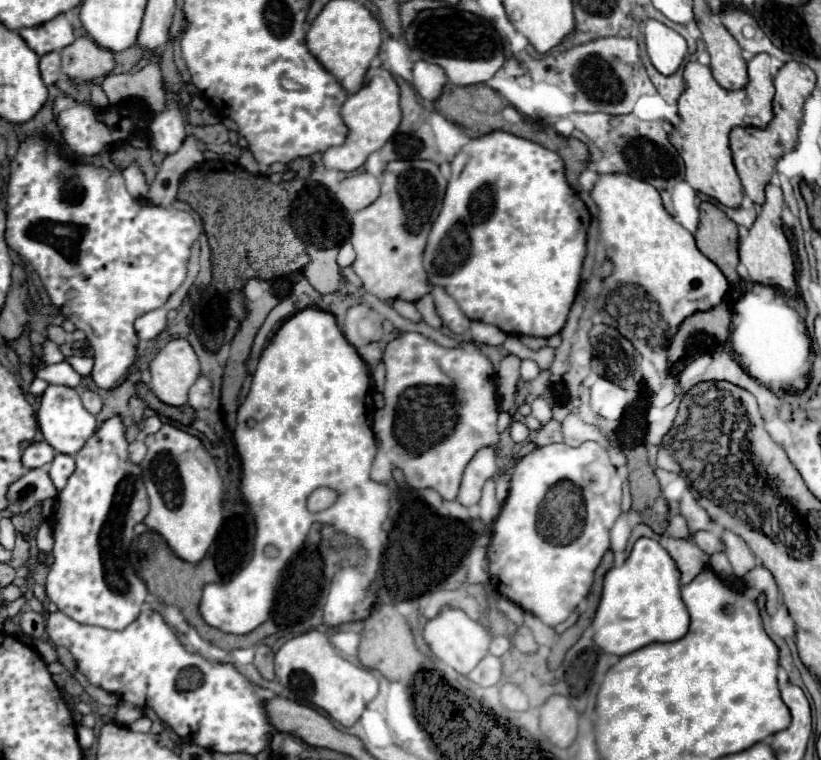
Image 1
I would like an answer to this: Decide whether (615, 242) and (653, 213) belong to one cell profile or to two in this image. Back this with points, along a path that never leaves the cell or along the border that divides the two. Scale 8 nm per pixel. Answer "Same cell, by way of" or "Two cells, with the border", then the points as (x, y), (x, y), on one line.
Same cell, by way of (639, 214)

